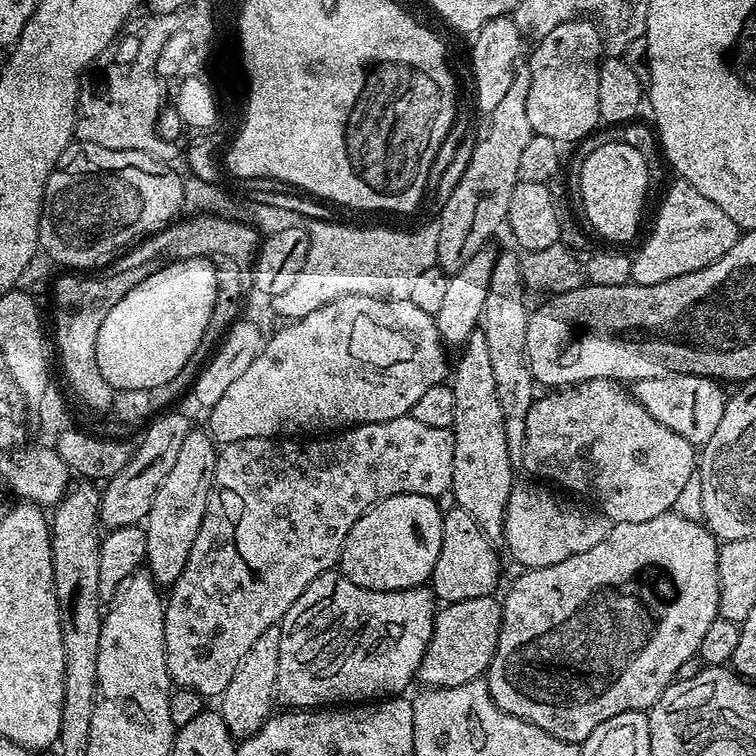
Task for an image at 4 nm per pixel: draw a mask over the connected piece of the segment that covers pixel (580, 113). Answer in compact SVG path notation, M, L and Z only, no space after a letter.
M588 18L554 26L550 34L535 41L536 49L526 60L530 70L530 94L526 114L533 133L545 135L560 146L575 145L591 136L601 123L598 114L598 70L602 59L602 33Z

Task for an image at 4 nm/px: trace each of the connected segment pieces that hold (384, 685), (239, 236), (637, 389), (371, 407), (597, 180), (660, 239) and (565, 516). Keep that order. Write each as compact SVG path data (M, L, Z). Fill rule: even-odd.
M338 570L322 573L318 578L314 578L314 582L310 582L310 586L306 586L306 590L302 590L298 602L294 602L294 606L290 606L290 610L278 625L280 653L278 654L278 678L274 693L275 703L288 710L320 710L325 706L352 706L357 702L376 702L381 698L391 698L403 693L405 691L403 688L411 680L414 680L420 671L422 654L426 654L426 646L430 642L430 634L436 621L437 611L438 601L431 587L428 586L379 592L378 590L366 590L362 586L354 586L354 582L347 580Z
M188 214L183 218L177 219L175 222L162 229L161 232L155 232L153 236L146 236L139 244L128 249L115 261L115 271L130 270L137 268L143 264L151 265L152 260L156 260L159 256L168 256L169 261L173 260L198 260L201 258L219 258L221 260L229 260L235 264L244 266L248 260L251 261L258 251L258 233L251 224L244 224L240 220L231 220L230 218L222 218L221 216L206 216L203 214Z
M666 374L658 378L642 378L631 385L632 397L638 401L657 422L662 422L666 430L682 434L686 442L693 446L703 446L707 440L714 438L718 422L722 422L726 392L711 376L698 374Z
M350 294L318 306L314 314L283 325L264 341L258 358L214 402L206 414L206 431L217 445L233 444L246 438L292 438L296 432L332 434L358 424L390 422L411 413L414 402L430 386L445 383L450 376L450 356L438 334L436 317L418 310L409 300L379 300Z
M612 138L594 154L583 157L580 164L580 204L588 224L604 240L613 240L613 245L624 246L636 236L640 228L640 215L644 212L644 199L648 196L648 162L633 144L623 144Z
M676 178L673 181L656 212L648 241L641 246L640 253L635 253L631 283L654 286L658 282L702 270L710 266L710 262L718 262L718 258L722 258L722 254L726 254L726 250L730 250L742 235L734 218L729 218L721 208L714 206L706 194L698 194L698 190L685 180Z
M517 483L513 487L506 502L502 537L502 544L508 547L509 554L521 564L521 569L545 568L554 566L554 562L566 562L566 558L582 554L582 550L590 550L590 546L598 546L598 542L606 538L610 521L603 512L575 499L565 498L563 495L555 496L552 493L555 491L543 483L528 483L532 484Z

